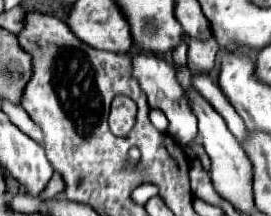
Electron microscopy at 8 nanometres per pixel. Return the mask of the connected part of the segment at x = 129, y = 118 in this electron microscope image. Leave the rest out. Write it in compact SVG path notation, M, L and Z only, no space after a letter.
M116 96L110 108L110 130L116 136L126 136L136 120L136 104L128 96Z

